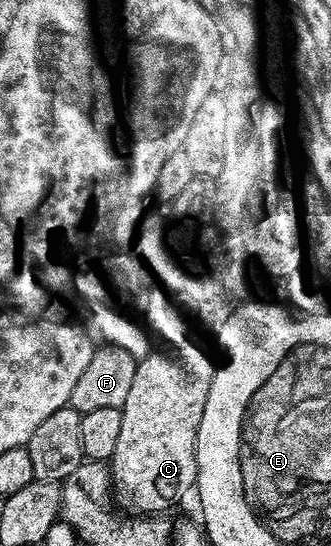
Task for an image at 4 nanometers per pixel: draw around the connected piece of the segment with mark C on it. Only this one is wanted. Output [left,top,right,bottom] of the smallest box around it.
[109,343,217,515]

